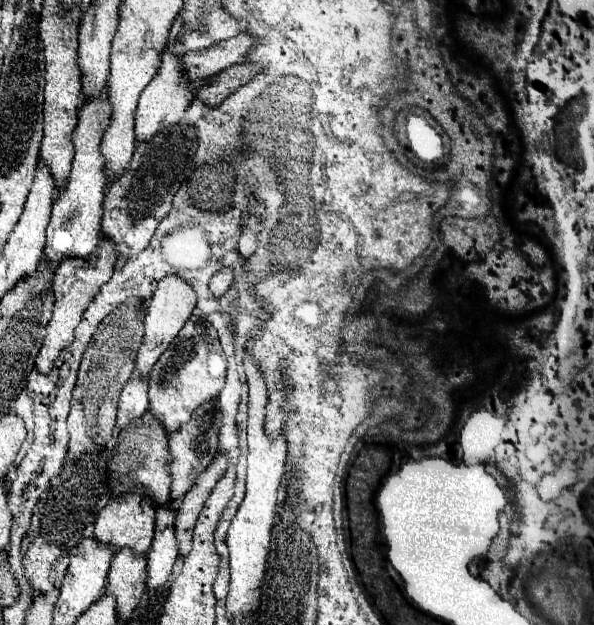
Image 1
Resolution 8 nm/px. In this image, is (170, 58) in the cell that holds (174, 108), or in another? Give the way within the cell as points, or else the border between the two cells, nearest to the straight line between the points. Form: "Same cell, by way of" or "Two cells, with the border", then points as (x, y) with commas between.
Same cell, by way of (170, 83)

